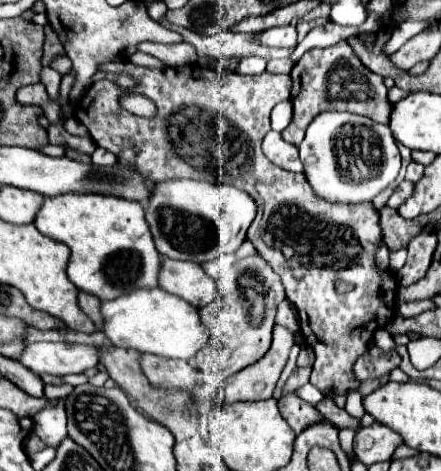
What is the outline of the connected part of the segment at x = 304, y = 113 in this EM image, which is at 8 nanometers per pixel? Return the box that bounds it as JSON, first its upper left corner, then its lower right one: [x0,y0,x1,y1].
[282,40,392,144]

